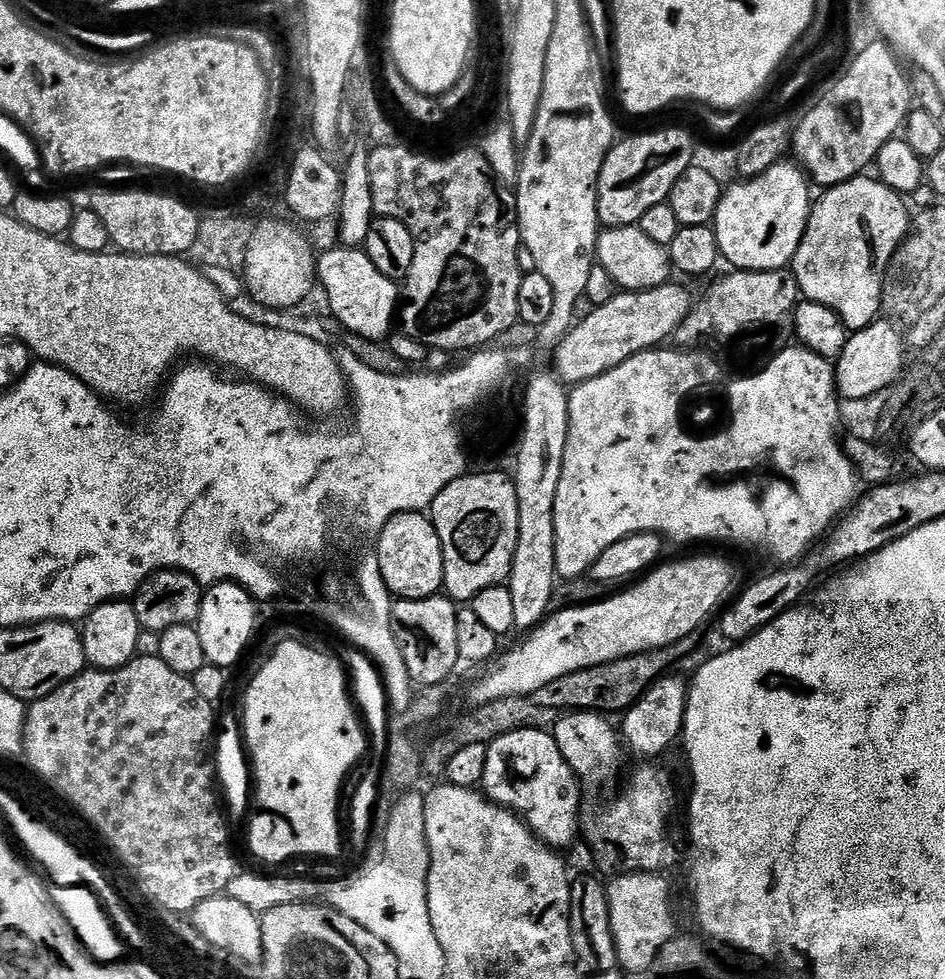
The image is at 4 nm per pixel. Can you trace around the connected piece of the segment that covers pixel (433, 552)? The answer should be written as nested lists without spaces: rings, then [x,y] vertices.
[[[399,512],[380,532],[380,545],[374,548],[382,578],[393,597],[421,600],[437,595],[444,586],[444,551],[438,530],[424,512]]]

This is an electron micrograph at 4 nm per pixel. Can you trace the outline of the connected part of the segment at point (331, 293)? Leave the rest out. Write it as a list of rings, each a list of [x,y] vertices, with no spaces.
[[[335,247],[329,252],[321,251],[316,262],[318,284],[321,289],[324,287],[323,295],[332,315],[349,333],[383,341],[393,331],[392,320],[394,324],[402,300],[397,281],[386,278],[386,274],[378,271],[374,262],[370,262],[368,253],[360,248]]]

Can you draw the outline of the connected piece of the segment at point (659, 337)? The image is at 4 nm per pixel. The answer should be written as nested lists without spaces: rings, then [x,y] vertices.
[[[669,282],[641,292],[617,291],[610,302],[593,307],[585,320],[584,317],[577,319],[567,338],[554,349],[556,375],[565,385],[583,384],[590,378],[598,378],[598,374],[606,374],[606,370],[614,370],[614,366],[639,352],[663,345],[667,341],[664,339],[667,336],[669,339],[690,314],[694,303],[694,296],[676,283]]]

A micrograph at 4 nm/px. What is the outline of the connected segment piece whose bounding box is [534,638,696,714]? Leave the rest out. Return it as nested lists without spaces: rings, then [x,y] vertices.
[[[695,639],[679,640],[665,648],[655,648],[653,652],[640,652],[636,656],[627,656],[602,666],[594,666],[586,670],[578,670],[574,674],[566,674],[566,678],[558,678],[550,682],[550,686],[542,686],[534,697],[538,706],[553,708],[558,714],[565,710],[578,712],[599,712],[623,714],[632,705],[636,704],[644,693],[661,679],[665,674],[671,673],[672,668],[679,660],[684,660],[695,650]]]

